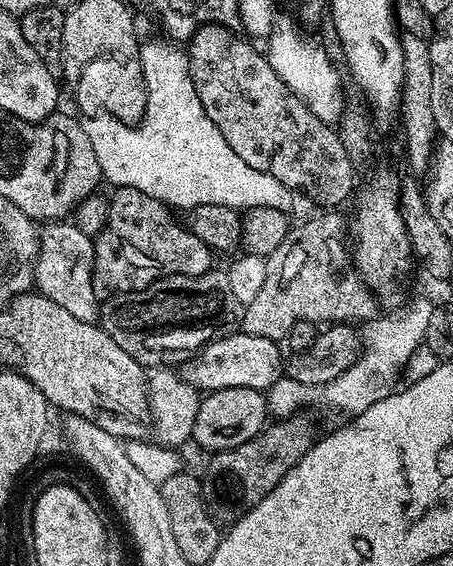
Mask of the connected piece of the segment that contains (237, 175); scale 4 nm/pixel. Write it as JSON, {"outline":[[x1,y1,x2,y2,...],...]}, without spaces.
{"outline":[[146,41,142,45,141,42,137,50,138,62,142,64,142,83,146,91,146,112,137,127,105,115,91,116,94,118,85,122,84,128,92,143,92,151,96,151,96,159,102,164,103,178,107,182,110,180,114,187,136,187,152,195,157,201,166,202,167,206,175,210,190,211,199,205,227,205,239,211,256,207,293,210,295,194,291,189,272,175,248,167,225,142,224,136,205,114,204,107,197,98,196,88,189,74,187,54,173,44,165,44,157,45,154,41]]}

